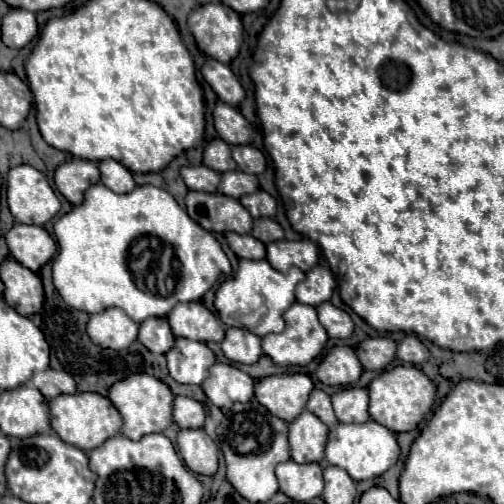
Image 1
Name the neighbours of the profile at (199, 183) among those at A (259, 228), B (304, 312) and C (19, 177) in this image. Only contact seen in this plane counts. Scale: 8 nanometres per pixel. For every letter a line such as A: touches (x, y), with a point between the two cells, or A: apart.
A: apart
B: apart
C: apart

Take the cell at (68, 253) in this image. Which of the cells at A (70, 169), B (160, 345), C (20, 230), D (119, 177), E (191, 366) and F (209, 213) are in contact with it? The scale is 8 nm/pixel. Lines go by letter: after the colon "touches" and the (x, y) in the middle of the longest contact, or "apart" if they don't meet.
A: touches (85, 192)
B: touches (153, 316)
C: touches (56, 251)
D: touches (116, 192)
E: apart
F: touches (197, 222)

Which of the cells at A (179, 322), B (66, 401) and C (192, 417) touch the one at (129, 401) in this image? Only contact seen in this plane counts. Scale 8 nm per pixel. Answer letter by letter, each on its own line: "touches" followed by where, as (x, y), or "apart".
A: apart
B: touches (118, 411)
C: touches (172, 409)

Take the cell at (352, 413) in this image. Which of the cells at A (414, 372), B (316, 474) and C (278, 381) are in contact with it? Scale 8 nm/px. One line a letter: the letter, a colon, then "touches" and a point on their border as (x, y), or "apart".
A: touches (368, 403)
B: apart
C: apart

